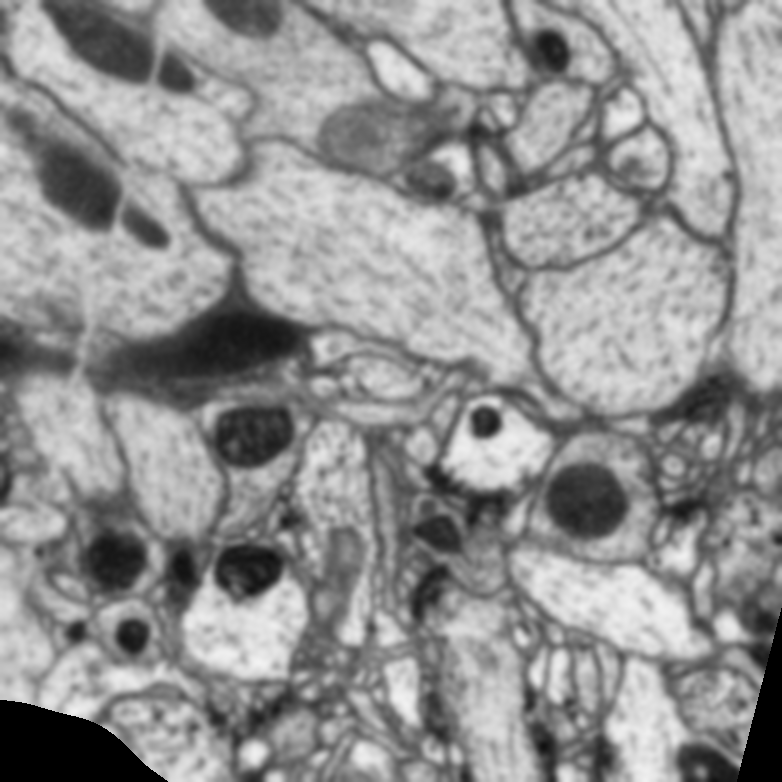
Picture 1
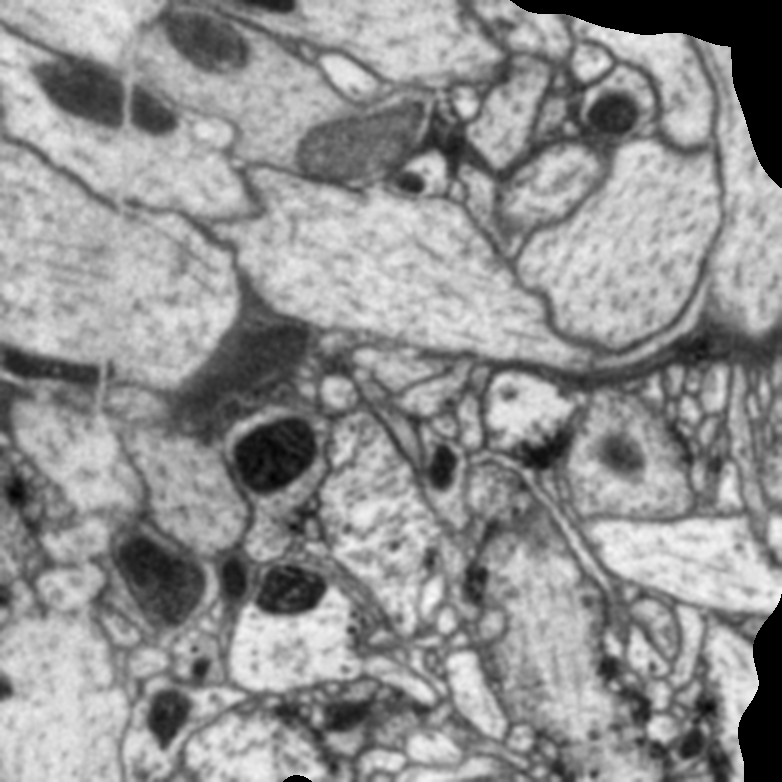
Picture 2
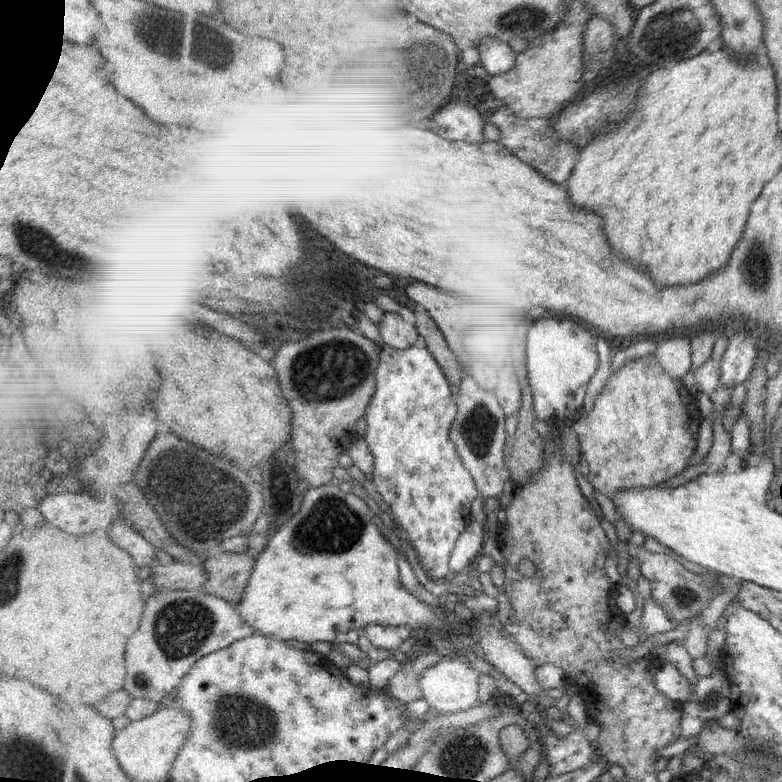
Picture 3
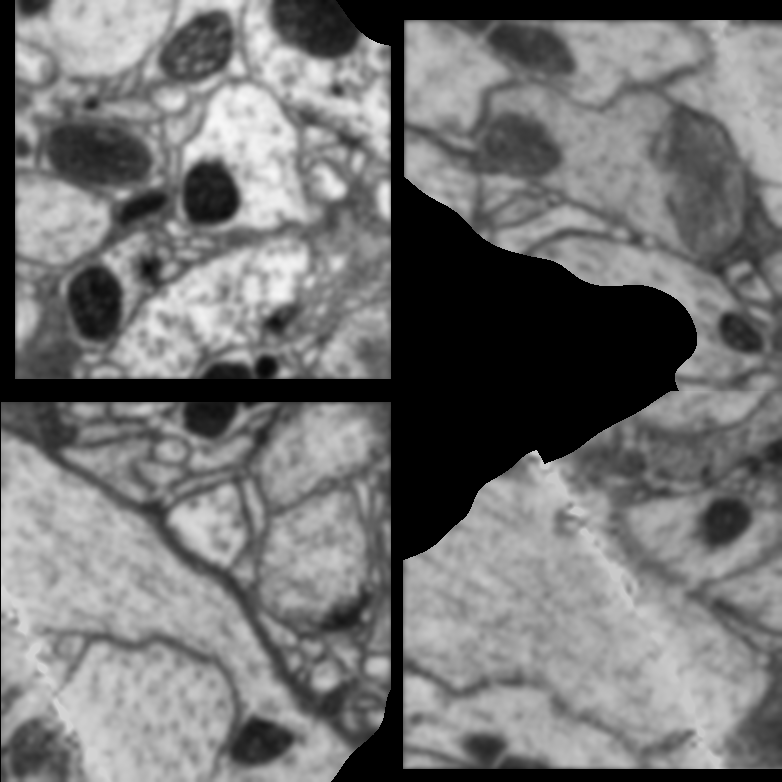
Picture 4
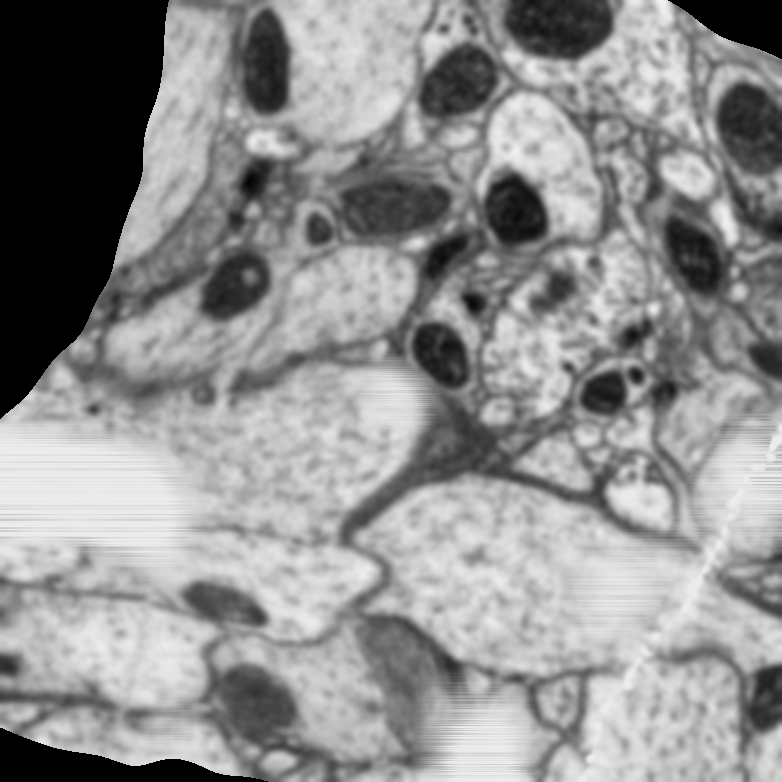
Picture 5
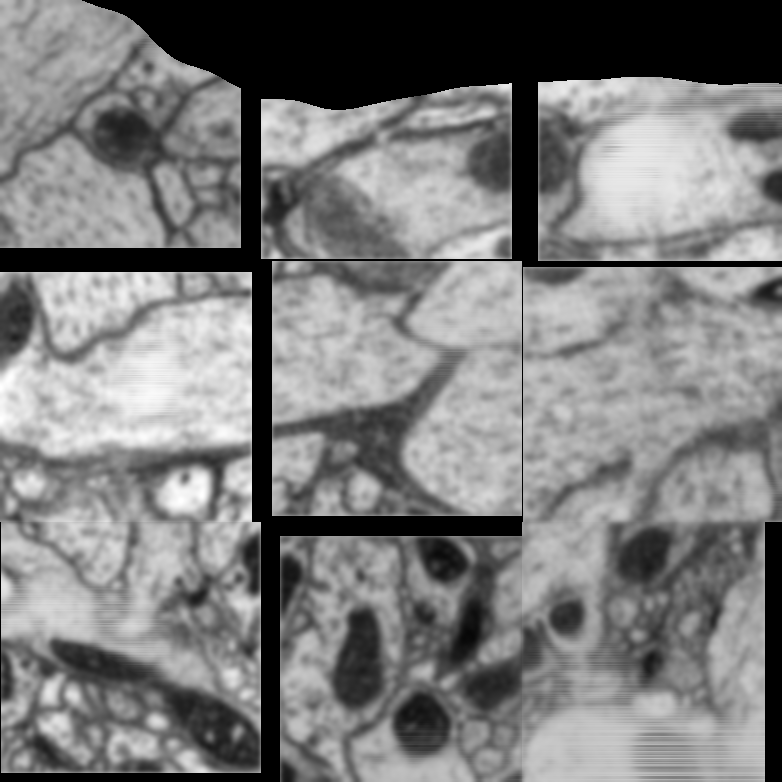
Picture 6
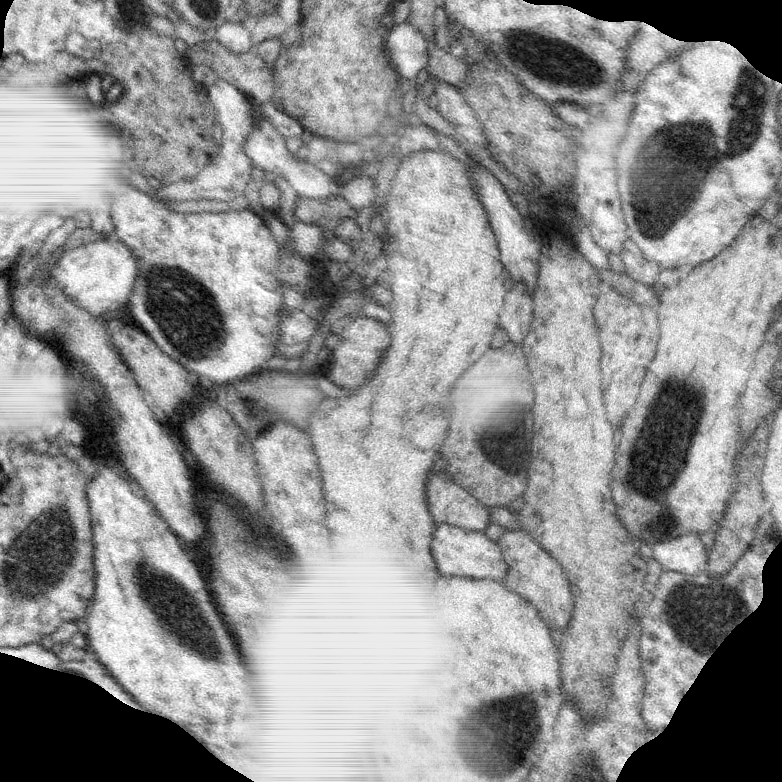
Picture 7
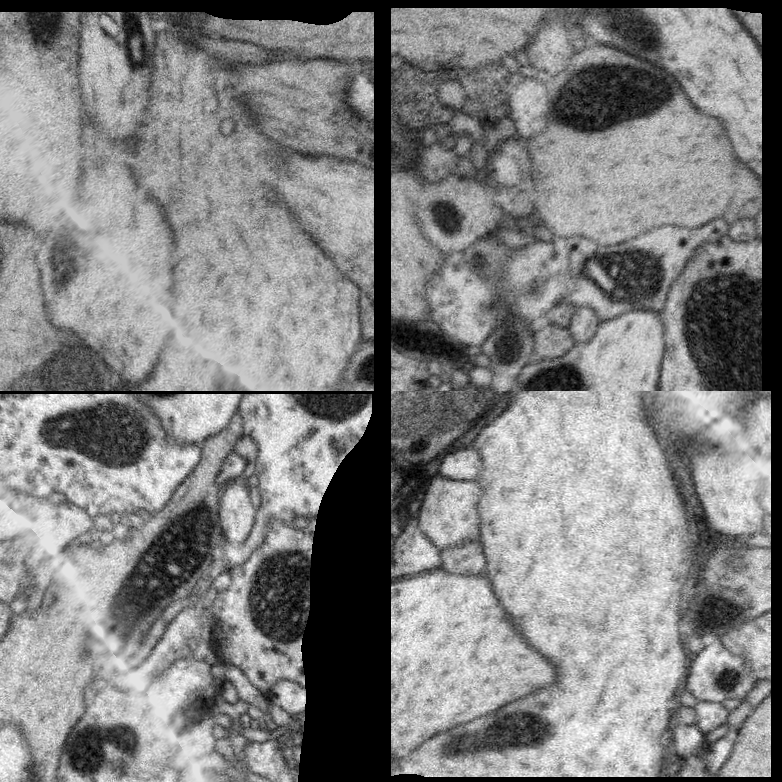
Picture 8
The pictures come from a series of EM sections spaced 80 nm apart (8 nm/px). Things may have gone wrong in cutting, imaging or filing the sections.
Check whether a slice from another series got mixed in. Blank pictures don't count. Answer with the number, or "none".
7

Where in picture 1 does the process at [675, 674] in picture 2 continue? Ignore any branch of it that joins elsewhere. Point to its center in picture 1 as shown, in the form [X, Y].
[612, 662]

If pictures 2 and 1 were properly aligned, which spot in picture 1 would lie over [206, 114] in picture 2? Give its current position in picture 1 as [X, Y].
[235, 83]

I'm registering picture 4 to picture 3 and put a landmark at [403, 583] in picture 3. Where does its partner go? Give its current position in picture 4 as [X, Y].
[292, 227]

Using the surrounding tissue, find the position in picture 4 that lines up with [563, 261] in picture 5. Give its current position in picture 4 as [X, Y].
[238, 239]

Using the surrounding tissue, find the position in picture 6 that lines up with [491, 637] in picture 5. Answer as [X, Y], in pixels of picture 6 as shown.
[302, 299]

